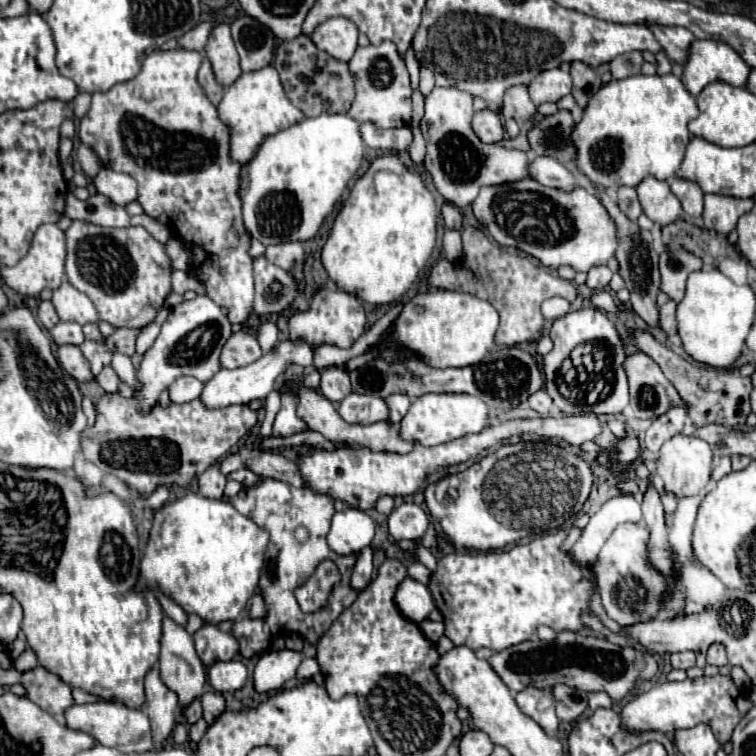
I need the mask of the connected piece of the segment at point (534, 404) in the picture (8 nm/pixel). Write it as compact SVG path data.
M540 390L538 394L532 394L532 396L528 398L528 406L530 406L532 410L536 410L538 414L546 416L546 414L552 410L554 402L552 402L552 398L548 396L548 392L546 392L546 390Z

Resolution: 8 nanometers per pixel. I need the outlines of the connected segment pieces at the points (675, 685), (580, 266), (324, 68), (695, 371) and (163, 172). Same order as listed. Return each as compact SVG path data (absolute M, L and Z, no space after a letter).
M702 676L696 680L686 678L684 682L664 682L654 686L652 690L636 696L622 710L622 718L626 718L626 726L630 730L660 730L674 732L680 728L694 728L696 724L708 724L716 736L716 740L724 746L734 726L744 718L744 714L752 708L752 700L748 692L742 694L740 688L732 682L730 676Z
M532 178L484 186L472 202L472 212L498 244L532 254L554 270L572 266L576 272L588 272L594 266L606 266L618 248L614 218L594 192L580 186L566 192L542 186Z
M304 34L290 42L282 42L276 48L274 68L280 74L280 82L286 90L286 96L290 98L290 102L294 102L294 106L298 106L304 112L306 118L318 116L322 112L348 112L354 100L354 80L348 72L348 64L338 62L330 58L326 52L318 50L314 42Z
M646 328L632 332L632 336L634 336L636 348L648 354L662 368L664 376L674 384L678 394L684 398L686 412L696 426L722 424L722 426L734 428L746 422L746 416L750 414L750 390L752 390L750 378L740 376L738 370L716 370L716 368L694 366L686 362L682 356L678 356L676 352L672 352L662 342L658 342Z
M174 48L174 50L152 50L150 54L146 54L144 62L142 62L142 70L136 78L122 82L118 86L112 86L106 92L94 92L92 94L92 104L88 114L80 120L78 126L78 136L82 140L82 144L90 146L102 166L112 168L116 172L124 172L130 174L136 182L138 182L138 202L142 204L142 208L146 210L148 216L156 218L158 222L166 224L174 234L180 236L180 240L192 250L192 258L194 258L194 270L198 268L198 280L206 286L208 296L218 304L218 306L226 306L228 308L228 318L234 324L240 324L248 318L250 310L252 310L252 302L254 302L254 278L252 278L252 258L248 256L248 248L250 248L250 236L246 234L246 228L242 224L242 212L240 212L240 198L238 198L238 188L240 188L240 164L230 160L230 130L228 126L218 118L218 110L210 104L210 100L206 98L204 90L200 88L196 74L202 62L202 54L194 52L194 50L184 50L184 48Z

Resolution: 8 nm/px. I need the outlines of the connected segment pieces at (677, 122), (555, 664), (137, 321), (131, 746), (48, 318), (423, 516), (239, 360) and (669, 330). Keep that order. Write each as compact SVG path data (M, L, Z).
M636 74L624 80L612 80L588 100L582 120L572 130L572 144L576 148L574 166L594 186L604 186L606 190L618 190L620 186L638 186L646 176L654 176L656 180L668 180L682 164L686 146L690 142L690 132L686 126L696 116L698 104L678 76Z
M562 630L556 634L554 642L542 642L538 638L514 644L500 652L494 652L488 660L502 682L518 692L526 686L552 688L556 684L566 684L582 692L606 692L612 700L622 700L636 684L650 680L658 664L648 652L640 652L632 646L616 646L604 636Z
M74 220L66 230L66 244L66 278L92 300L100 320L114 328L144 328L154 322L172 290L172 264L164 244L152 238L144 226L106 228Z
M96 702L96 704L84 704L84 706L70 706L66 710L66 726L72 730L86 732L100 740L104 746L116 748L122 754L140 754L146 750L154 750L152 734L150 734L150 718L136 708L128 708L124 704L114 702Z
M40 302L40 308L38 308L38 320L40 320L48 330L54 328L54 326L60 322L60 318L58 318L58 314L56 314L52 302Z
M404 502L388 516L388 528L394 540L420 540L428 528L428 514L414 502Z
M234 332L222 348L220 366L222 368L240 368L256 362L262 356L258 340L246 332Z
M666 302L664 306L660 306L660 318L662 318L662 328L664 328L664 332L668 334L668 336L672 336L672 334L678 334L676 332L676 328L674 328L674 318L676 318L676 302Z

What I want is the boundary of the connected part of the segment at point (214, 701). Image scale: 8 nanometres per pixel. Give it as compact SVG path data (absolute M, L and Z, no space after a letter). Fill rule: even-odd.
M204 692L200 696L200 702L202 702L202 708L204 708L204 720L208 724L212 724L224 712L224 708L226 708L226 702L224 702L220 692Z

